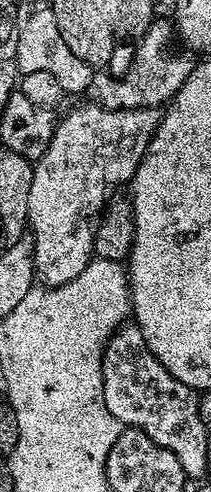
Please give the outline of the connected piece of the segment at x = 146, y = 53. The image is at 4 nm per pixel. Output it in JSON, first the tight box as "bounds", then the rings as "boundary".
{"bounds":[87,18,195,110],"boundary":[[[161,18],[154,19],[151,27],[139,37],[141,60],[133,64],[133,77],[124,80],[121,76],[108,76],[105,70],[94,71],[93,80],[87,89],[88,99],[111,110],[160,109],[168,105],[173,95],[183,86],[183,82],[187,82],[195,67],[194,61],[189,61],[190,57],[184,51],[172,52],[169,49],[169,43],[174,43],[174,40],[174,25]]]}

